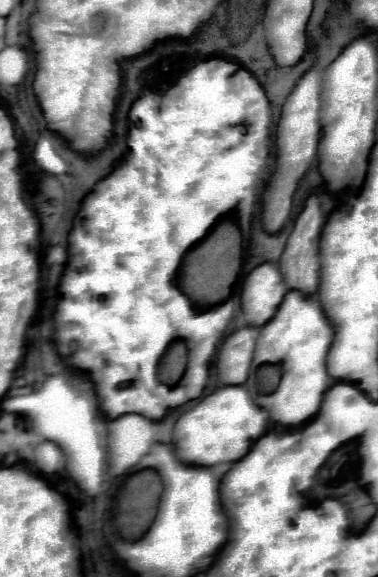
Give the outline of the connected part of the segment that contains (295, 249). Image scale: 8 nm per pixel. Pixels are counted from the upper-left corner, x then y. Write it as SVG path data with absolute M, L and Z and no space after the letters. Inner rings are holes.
M310 195L304 203L302 213L298 215L294 229L286 241L286 249L280 257L282 265L282 275L286 277L288 289L302 289L302 293L314 293L318 289L318 245L320 245L320 231L324 225L322 209L320 209L320 199L316 195Z

